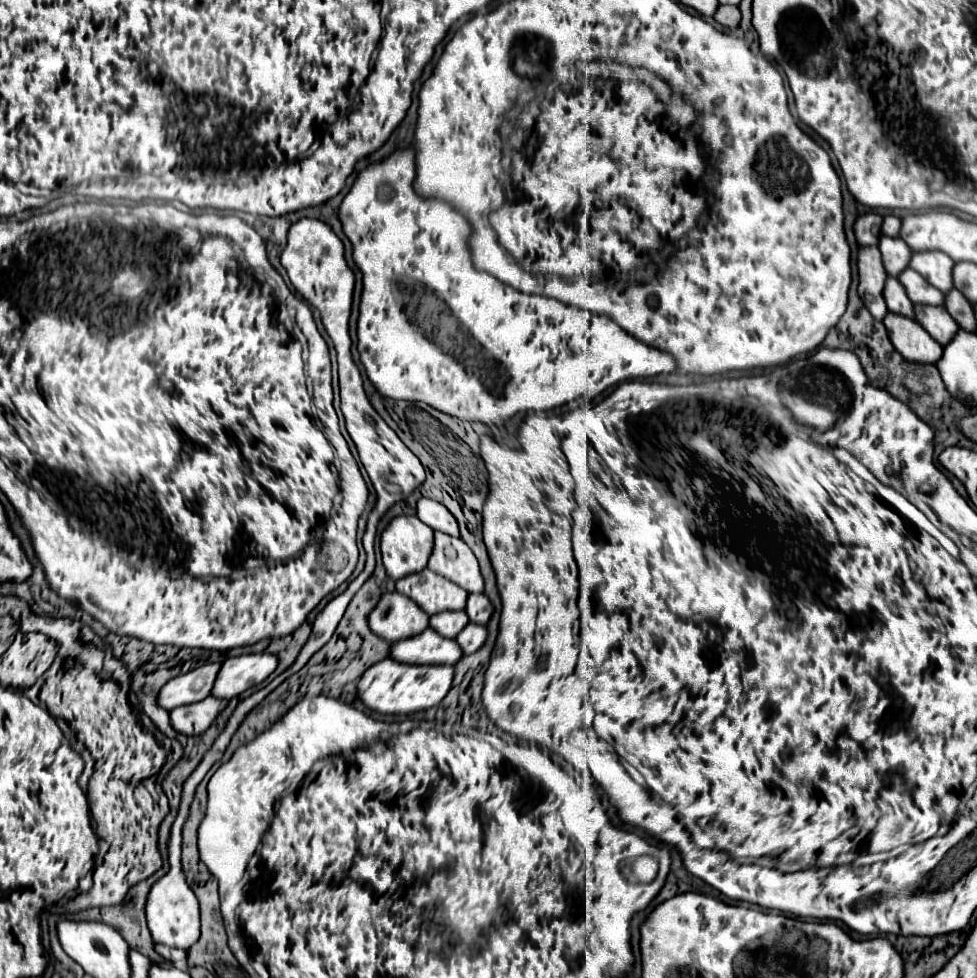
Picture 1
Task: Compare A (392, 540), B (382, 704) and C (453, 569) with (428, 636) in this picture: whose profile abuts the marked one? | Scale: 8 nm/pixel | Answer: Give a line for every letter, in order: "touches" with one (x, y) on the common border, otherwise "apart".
A: apart
B: touches (419, 664)
C: apart

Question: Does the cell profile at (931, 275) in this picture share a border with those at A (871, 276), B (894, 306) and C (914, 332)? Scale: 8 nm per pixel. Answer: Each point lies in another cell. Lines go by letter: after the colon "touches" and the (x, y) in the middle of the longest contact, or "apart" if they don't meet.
A: apart
B: apart
C: apart

